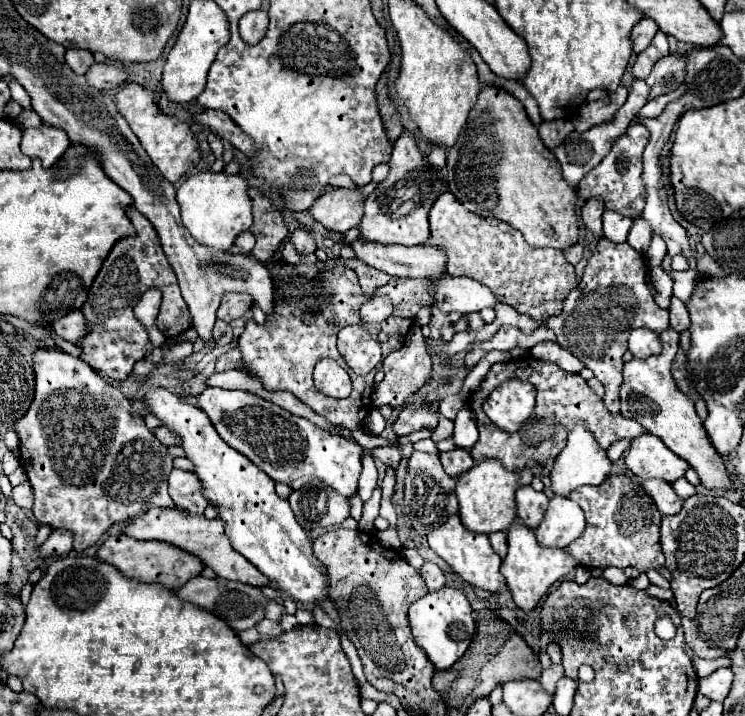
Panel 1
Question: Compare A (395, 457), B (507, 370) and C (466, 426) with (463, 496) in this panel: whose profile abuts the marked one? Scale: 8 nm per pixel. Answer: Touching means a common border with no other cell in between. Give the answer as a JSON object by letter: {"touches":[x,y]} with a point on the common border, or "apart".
{"A":"apart","B":{"touches":[500,463]},"C":"apart"}

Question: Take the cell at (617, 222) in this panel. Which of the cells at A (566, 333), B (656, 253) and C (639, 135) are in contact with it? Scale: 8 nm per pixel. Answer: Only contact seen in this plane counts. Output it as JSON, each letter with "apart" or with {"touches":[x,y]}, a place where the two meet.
{"A":{"touches":[613,241]},"B":"apart","C":{"touches":[619,213]}}

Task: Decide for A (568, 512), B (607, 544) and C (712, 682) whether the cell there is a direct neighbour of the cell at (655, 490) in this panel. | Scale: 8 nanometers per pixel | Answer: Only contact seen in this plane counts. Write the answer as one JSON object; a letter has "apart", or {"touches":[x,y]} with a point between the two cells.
{"A":"apart","B":{"touches":[648,497]},"C":"apart"}

